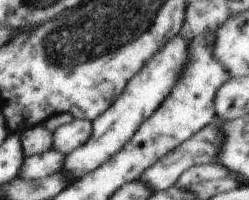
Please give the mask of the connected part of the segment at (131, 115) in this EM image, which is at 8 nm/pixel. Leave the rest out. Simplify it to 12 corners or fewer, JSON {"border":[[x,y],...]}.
{"border":[[176,36],[146,62],[92,136],[64,156],[80,180],[120,152],[190,62]]}

